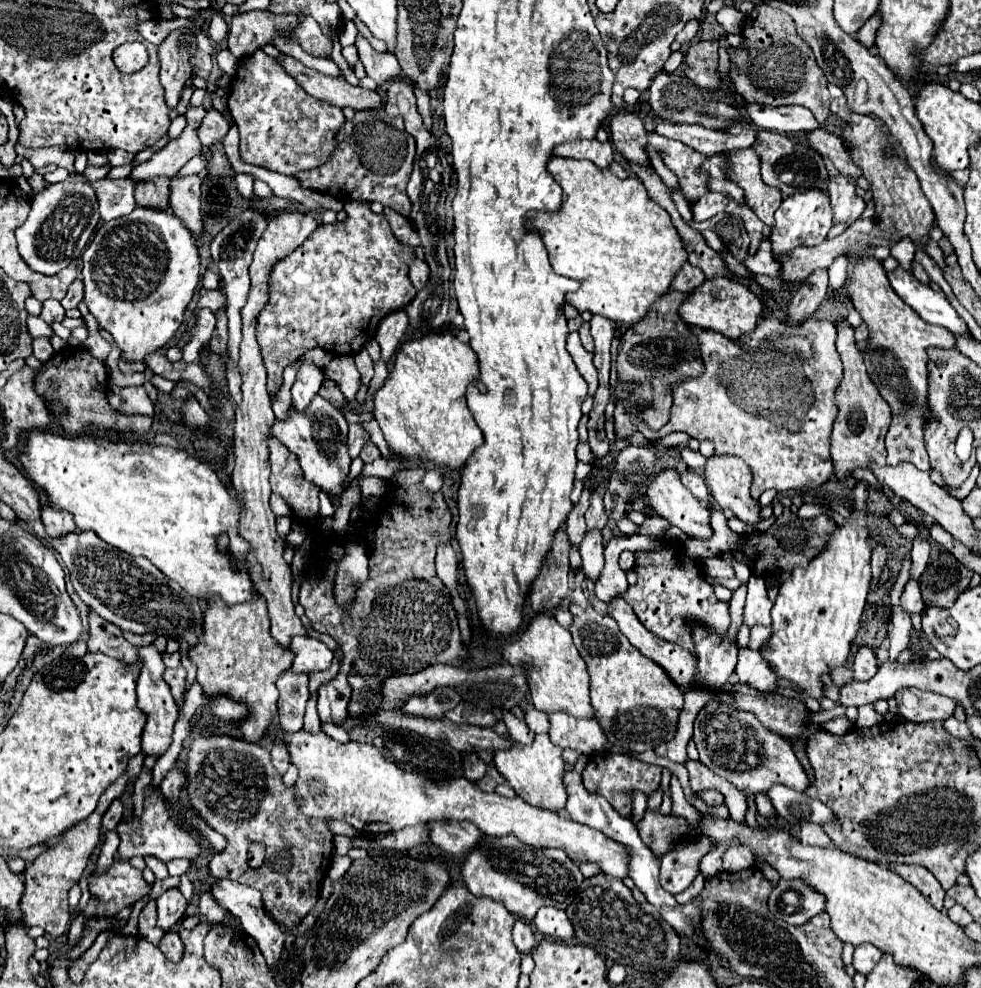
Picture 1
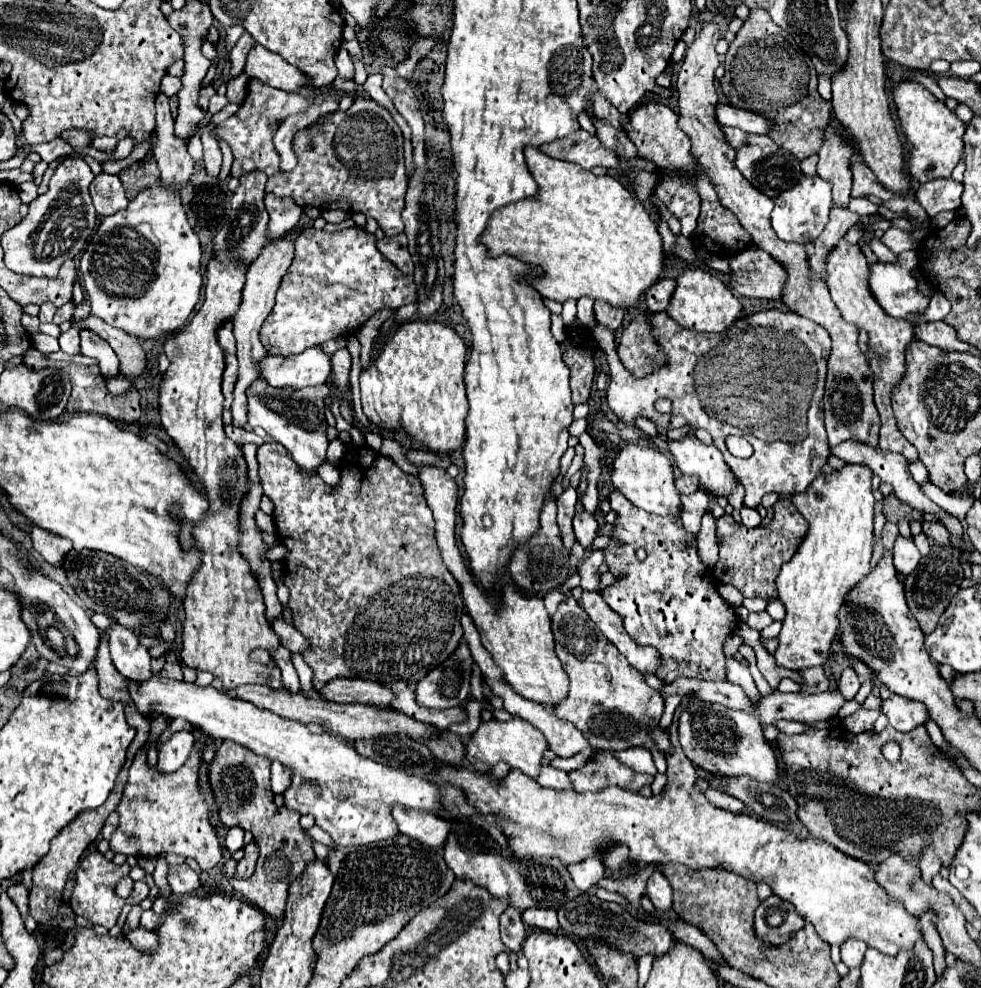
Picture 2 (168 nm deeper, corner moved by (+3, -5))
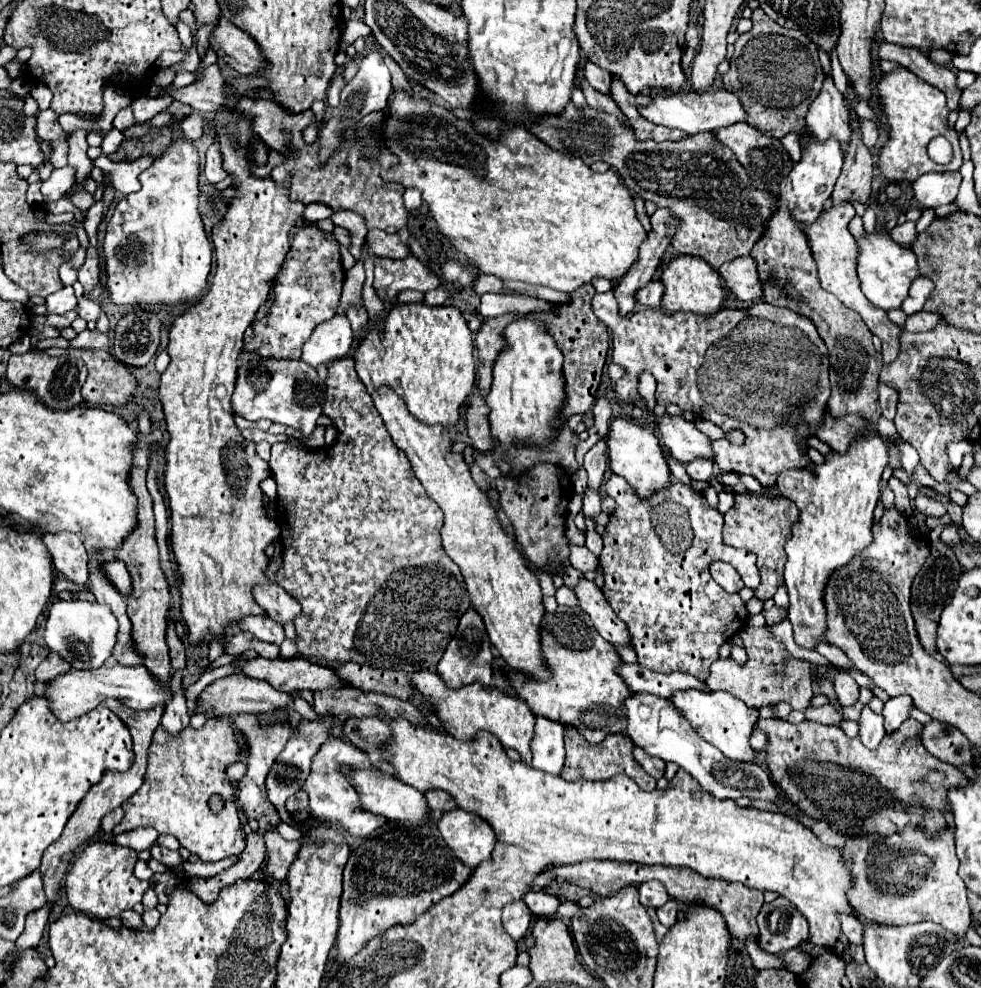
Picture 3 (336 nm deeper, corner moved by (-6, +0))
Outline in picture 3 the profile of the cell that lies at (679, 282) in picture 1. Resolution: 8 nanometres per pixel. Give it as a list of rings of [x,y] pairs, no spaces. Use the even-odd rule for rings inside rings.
[[[650,281],[644,289],[640,289],[640,293],[638,293],[636,297],[638,297],[638,301],[640,301],[642,305],[660,309],[662,295],[664,295],[664,283],[662,283],[662,281]]]

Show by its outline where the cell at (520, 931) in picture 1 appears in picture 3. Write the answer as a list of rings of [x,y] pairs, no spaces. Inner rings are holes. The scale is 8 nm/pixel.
[[[512,901],[502,909],[502,925],[514,941],[522,941],[530,929],[532,913],[524,901]]]

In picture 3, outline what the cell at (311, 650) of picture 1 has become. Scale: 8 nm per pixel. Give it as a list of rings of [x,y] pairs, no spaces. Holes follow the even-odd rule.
[[[268,583],[268,585],[256,585],[254,589],[254,599],[256,603],[268,613],[270,619],[274,619],[276,623],[284,625],[288,621],[294,621],[302,609],[300,603],[290,597],[280,585],[276,583]]]

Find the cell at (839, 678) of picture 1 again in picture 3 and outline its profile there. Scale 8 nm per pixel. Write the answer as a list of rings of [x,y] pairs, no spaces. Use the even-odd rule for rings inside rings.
[[[744,627],[740,631],[744,639],[744,649],[748,653],[748,663],[742,667],[732,659],[722,659],[712,663],[710,677],[706,679],[708,685],[712,685],[712,691],[728,691],[742,699],[748,707],[764,707],[780,701],[788,701],[792,709],[798,709],[806,715],[806,719],[818,721],[822,725],[840,725],[844,721],[842,713],[830,707],[812,707],[810,701],[814,697],[812,691],[812,667],[808,661],[800,661],[788,655],[788,651],[770,635],[766,627],[754,629],[754,627]]]

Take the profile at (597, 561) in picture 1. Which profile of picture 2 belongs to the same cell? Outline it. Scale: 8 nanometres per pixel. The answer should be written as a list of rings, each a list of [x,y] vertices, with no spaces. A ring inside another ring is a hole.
[[[585,510],[575,514],[575,518],[573,518],[573,530],[575,530],[575,536],[577,536],[577,540],[581,542],[583,548],[589,550],[591,540],[595,538],[597,526],[599,526],[599,524],[597,524],[595,514],[587,514]]]

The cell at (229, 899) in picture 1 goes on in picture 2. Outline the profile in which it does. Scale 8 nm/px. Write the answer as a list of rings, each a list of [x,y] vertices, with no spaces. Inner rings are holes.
[[[187,864],[169,866],[169,870],[167,870],[167,880],[169,880],[169,886],[175,896],[197,894],[197,890],[201,888],[201,882],[197,878],[199,876]]]

